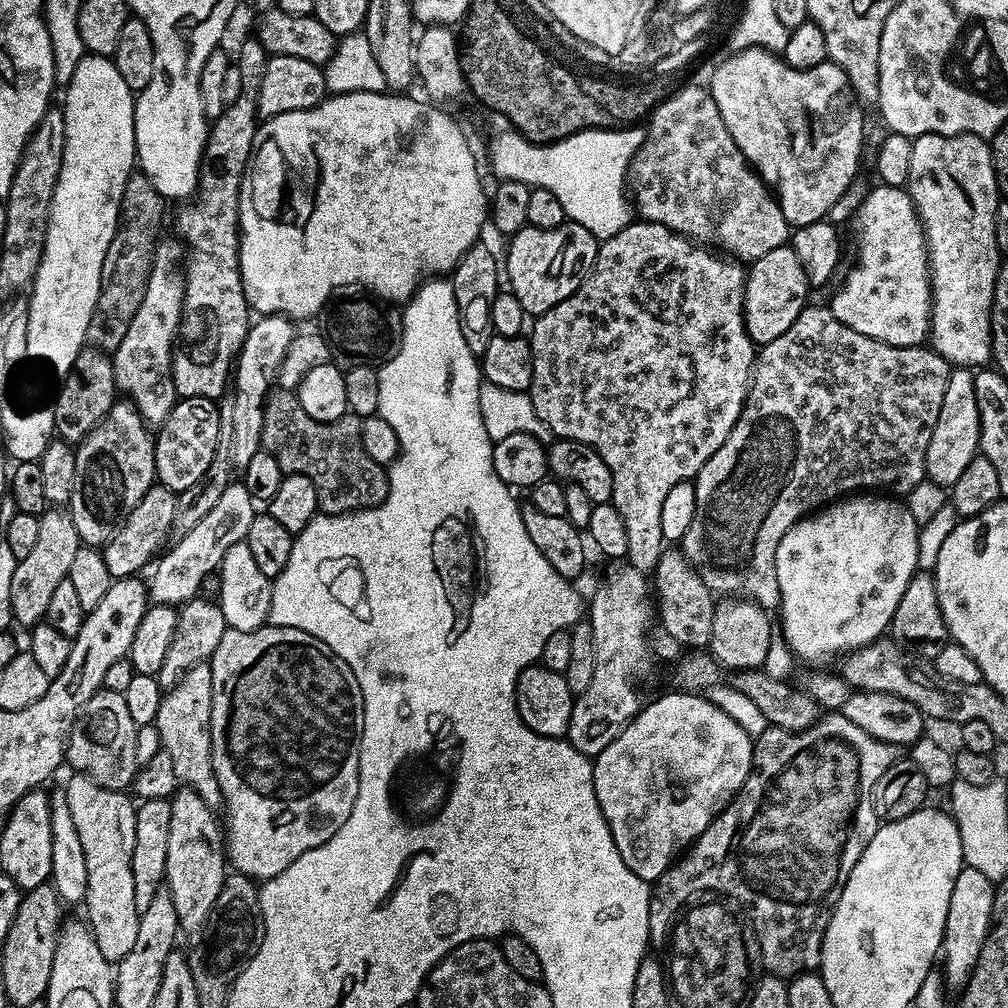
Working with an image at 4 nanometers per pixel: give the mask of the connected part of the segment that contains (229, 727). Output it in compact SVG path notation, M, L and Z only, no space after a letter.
M265 626L254 632L243 632L225 627L222 642L218 642L218 650L214 650L212 659L212 754L214 774L217 775L218 786L221 787L223 811L228 811L226 820L226 856L231 867L244 876L251 876L257 882L263 882L282 874L290 862L302 858L306 850L314 850L322 846L328 839L342 828L350 816L357 801L360 787L358 778L358 762L360 761L360 738L364 728L364 703L361 688L353 671L329 647L318 638L306 634L301 628L277 628Z

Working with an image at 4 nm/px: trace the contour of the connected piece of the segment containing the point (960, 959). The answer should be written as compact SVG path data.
M967 866L961 867L958 878L954 878L954 890L948 895L950 906L946 910L946 926L944 929L944 944L948 955L944 960L948 963L948 971L943 971L945 985L955 984L956 989L962 990L967 986L972 976L974 966L980 957L988 929L992 926L992 903L996 897L996 888L982 870L974 870Z

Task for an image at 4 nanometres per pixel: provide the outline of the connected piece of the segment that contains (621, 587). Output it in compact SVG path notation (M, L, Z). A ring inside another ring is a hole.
M624 562L619 566L612 566L612 569L604 576L604 581L600 584L600 589L592 596L592 641L596 647L596 665L594 666L594 679L590 686L581 696L575 697L568 723L567 741L573 744L579 752L589 758L595 758L626 726L635 719L641 712L642 701L640 702L640 680L644 680L652 672L652 662L654 663L653 648L650 643L650 627L648 623L653 623L654 608L648 600L650 596L650 580L643 572L633 568L631 564Z

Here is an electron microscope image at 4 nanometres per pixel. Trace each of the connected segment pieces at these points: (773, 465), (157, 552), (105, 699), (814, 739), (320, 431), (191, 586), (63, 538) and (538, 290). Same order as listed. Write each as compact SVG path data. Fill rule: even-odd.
M806 306L802 310L802 314L798 314L798 318L794 318L794 326L790 326L790 330L786 330L786 334L782 334L782 338L774 338L774 342L763 345L759 349L756 366L752 370L752 387L748 389L748 401L744 404L744 409L740 412L738 422L734 426L734 430L730 430L730 434L726 438L726 442L721 448L711 456L707 462L702 466L702 470L695 478L696 486L696 513L694 514L694 522L690 522L690 530L684 536L682 541L682 551L687 556L690 563L699 573L702 582L709 588L713 594L720 594L728 598L747 598L754 604L760 605L765 610L776 610L780 606L780 583L778 582L778 570L776 569L776 555L778 554L778 546L782 542L782 538L786 538L786 530L790 530L790 526L794 526L805 516L815 513L817 510L839 501L841 498L847 497L849 494L859 493L861 490L876 490L872 488L881 488L881 493L891 494L896 498L907 497L919 483L926 480L926 450L930 446L930 434L934 434L934 426L938 422L938 414L942 410L942 398L946 398L946 386L948 385L948 373L950 365L948 361L941 358L937 352L931 347L921 346L918 348L903 348L902 346L890 346L886 342L878 342L874 338L866 338L866 334L858 334L858 330L850 330L850 326L846 326L842 322L826 318L826 312L820 308L812 308L813 306Z
M157 482L144 495L142 502L134 506L118 534L114 534L114 538L102 548L106 570L110 570L113 580L125 580L127 576L140 574L144 567L147 569L165 551L172 536L172 523L176 517L177 505L177 493Z
M95 692L84 711L77 716L68 736L67 767L72 767L73 773L89 776L103 788L127 789L138 771L135 758L137 727L134 718L130 718L130 710L126 710L123 692Z
M829 711L827 714L821 715L817 723L804 732L787 732L785 729L769 726L764 733L755 737L752 746L752 769L746 778L744 787L741 788L732 801L724 807L723 812L721 812L719 816L714 817L710 822L710 826L706 826L704 833L695 840L691 848L687 849L687 851L677 859L676 863L673 864L671 868L667 868L666 871L660 875L660 879L651 885L650 891L652 897L650 898L650 914L648 915L649 925L656 926L656 924L664 924L668 919L671 921L673 917L689 903L687 900L690 899L695 892L721 892L724 896L733 896L733 898L748 911L748 916L752 919L752 928L756 931L756 944L760 947L761 954L764 955L764 964L768 967L765 969L767 969L771 975L781 978L791 978L793 976L799 976L802 970L819 969L820 947L824 941L824 931L828 925L828 920L832 916L833 909L829 904L826 904L826 894L838 894L836 892L824 892L824 890L826 890L828 886L838 886L838 884L832 884L832 880L840 880L843 884L848 880L847 874L842 874L842 872L834 870L834 862L836 862L836 860L846 860L846 862L857 863L860 857L860 854L842 854L842 852L838 850L838 846L840 846L840 842L844 840L842 836L844 836L846 828L850 826L850 812L852 812L852 808L862 808L864 800L869 800L872 804L876 802L876 788L870 788L870 794L864 794L864 788L862 788L860 750L858 750L858 746L854 744L854 740L850 738L850 734L838 730L838 718L840 715L841 713L839 711Z
M276 390L264 407L262 448L272 453L287 475L302 474L318 490L318 509L325 516L345 516L363 508L377 508L388 493L385 465L374 462L363 445L363 426L359 416L346 415L334 422L318 422L302 410L295 391Z
M233 482L226 490L222 490L222 498L218 498L214 510L210 510L210 514L206 514L206 518L202 518L202 522L198 522L190 534L179 537L175 541L176 545L173 543L155 561L151 569L152 584L150 580L146 588L151 603L183 606L193 599L199 593L196 591L203 586L204 579L219 569L226 550L247 537L250 522L258 514L257 509L252 507L253 498L243 482Z
M49 510L40 517L38 543L26 558L16 561L16 569L10 578L10 606L15 623L31 630L47 617L50 598L54 598L54 590L68 578L70 562L81 547L80 535L67 511Z
M566 222L550 230L525 226L519 228L507 243L506 280L512 283L509 284L511 292L532 318L570 298L584 285L585 278L596 267L598 237L590 234L590 230L581 224Z

